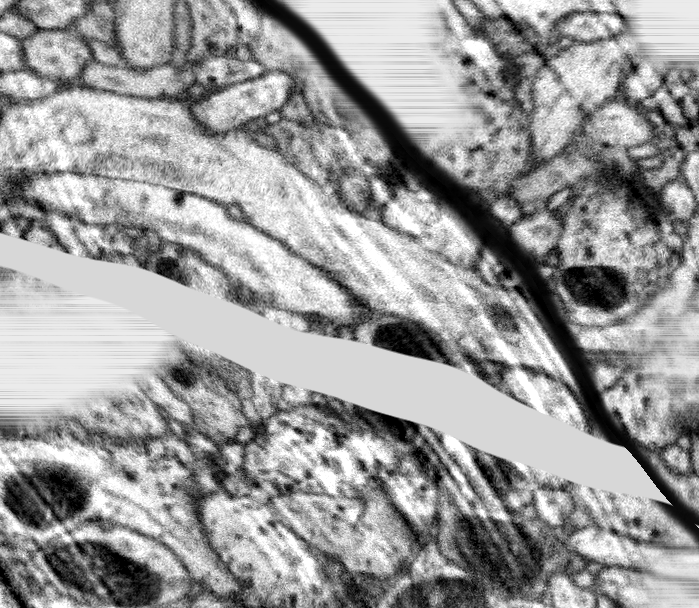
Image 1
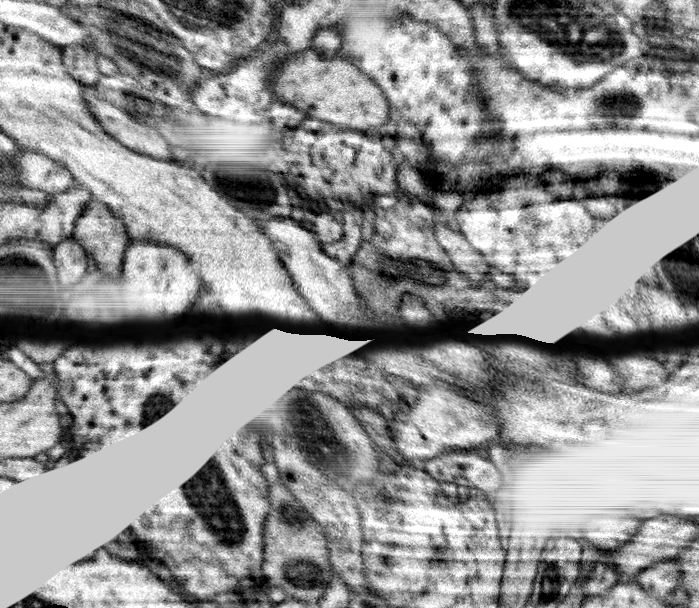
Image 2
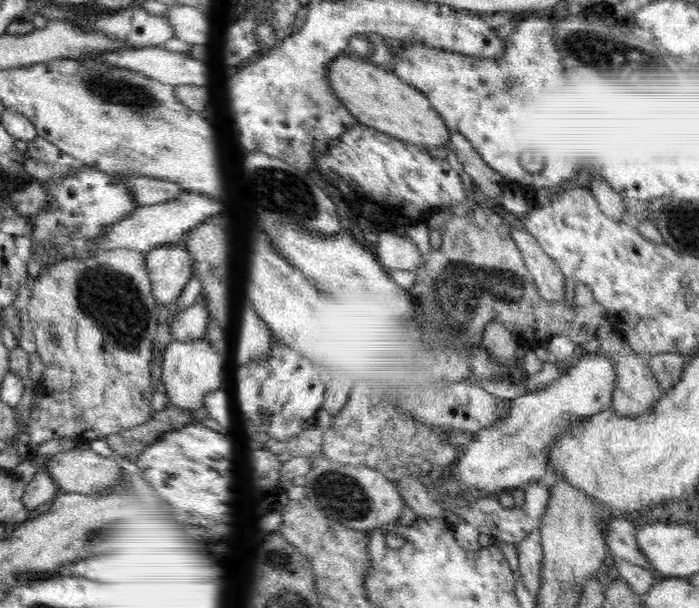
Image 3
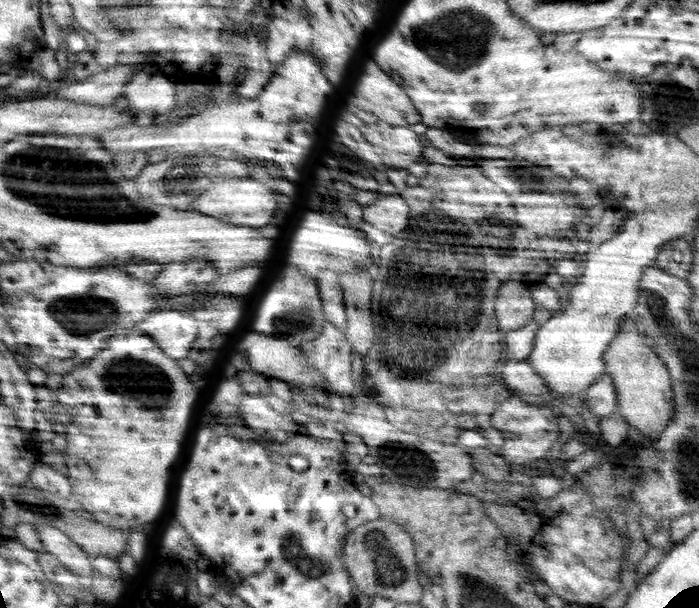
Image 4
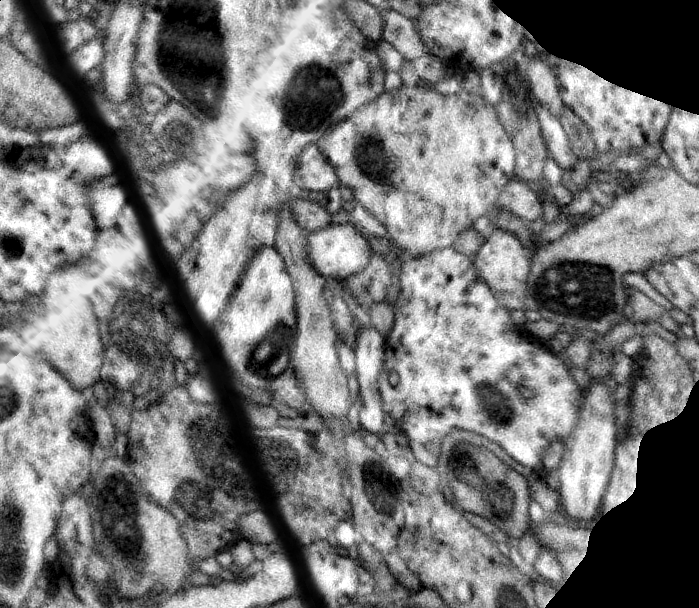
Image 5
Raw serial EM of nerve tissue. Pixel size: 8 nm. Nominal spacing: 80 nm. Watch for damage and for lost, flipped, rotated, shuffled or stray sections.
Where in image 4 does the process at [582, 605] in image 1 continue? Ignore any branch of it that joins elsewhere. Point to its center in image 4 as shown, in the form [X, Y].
[155, 95]

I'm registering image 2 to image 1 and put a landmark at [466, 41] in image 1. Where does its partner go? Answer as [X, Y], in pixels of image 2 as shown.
[162, 542]

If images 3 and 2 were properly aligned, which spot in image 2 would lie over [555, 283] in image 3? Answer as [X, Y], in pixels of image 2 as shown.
[490, 278]

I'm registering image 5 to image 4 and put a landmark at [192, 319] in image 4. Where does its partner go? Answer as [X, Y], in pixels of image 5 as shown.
[297, 183]

